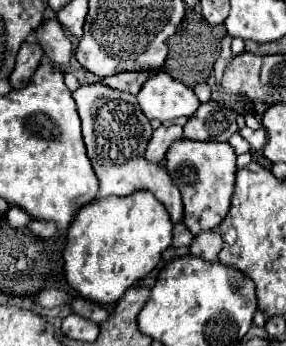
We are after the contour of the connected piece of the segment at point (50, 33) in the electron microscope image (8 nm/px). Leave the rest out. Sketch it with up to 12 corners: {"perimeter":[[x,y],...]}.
{"perimeter":[[57,19],[39,27],[39,43],[57,65],[69,63],[75,47]]}

